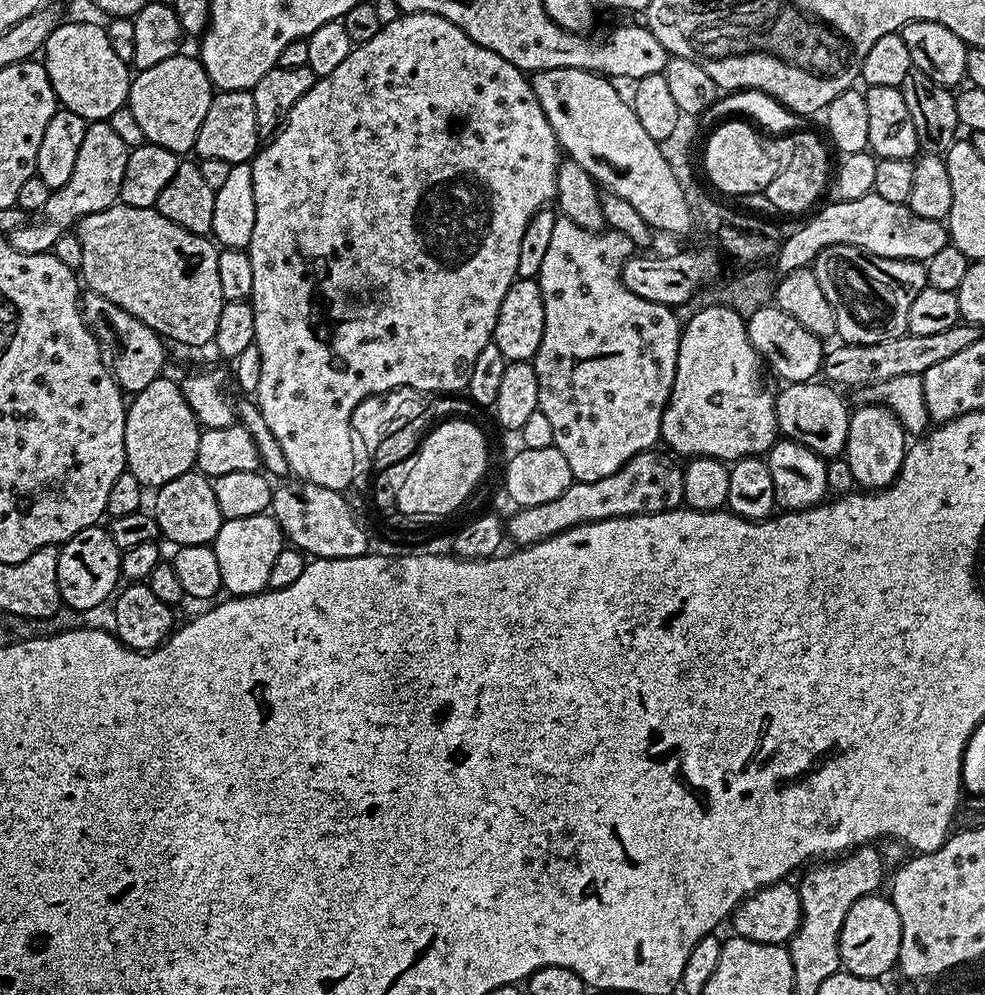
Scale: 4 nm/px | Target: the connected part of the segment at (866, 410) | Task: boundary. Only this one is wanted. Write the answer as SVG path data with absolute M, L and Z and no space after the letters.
M864 404L849 415L847 442L842 453L857 487L864 490L887 488L896 481L910 443L900 419L887 406L877 404Z

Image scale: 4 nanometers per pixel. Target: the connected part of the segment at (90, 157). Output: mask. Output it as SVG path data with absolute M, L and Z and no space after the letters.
M92 122L88 124L86 134L82 138L82 146L78 146L78 159L74 162L74 170L70 174L70 182L66 186L55 189L52 197L42 210L40 221L29 222L22 228L7 233L10 246L22 254L38 254L52 250L58 238L67 233L86 214L94 214L98 210L106 210L120 198L122 174L126 174L126 162L130 149L124 145L122 138L114 134L111 123Z

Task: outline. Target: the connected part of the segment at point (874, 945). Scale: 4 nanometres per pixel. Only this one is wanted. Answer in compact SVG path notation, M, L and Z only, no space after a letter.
M873 894L858 898L854 906L846 914L840 931L840 963L843 971L852 972L862 978L884 978L891 968L897 967L900 958L900 943L902 942L902 922L898 918L898 910L894 910L891 899L887 895Z

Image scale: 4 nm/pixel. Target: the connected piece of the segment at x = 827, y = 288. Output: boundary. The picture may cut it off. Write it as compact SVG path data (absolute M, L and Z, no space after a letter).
M835 244L818 253L814 271L830 306L834 306L836 336L845 345L886 342L905 335L910 302L928 287L921 261L882 258L849 244Z

